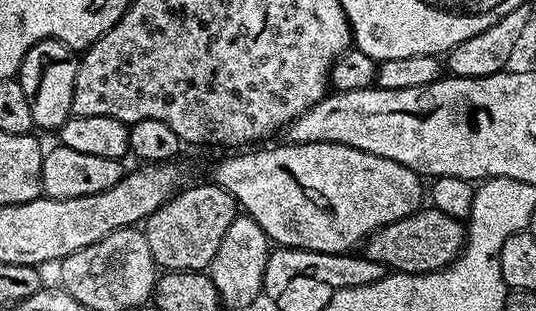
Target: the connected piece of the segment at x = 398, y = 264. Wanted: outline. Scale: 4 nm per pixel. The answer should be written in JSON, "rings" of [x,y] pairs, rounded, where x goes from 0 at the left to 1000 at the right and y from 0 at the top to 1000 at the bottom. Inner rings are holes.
{"rings":[[[785,669],[750,707],[735,707],[735,720],[705,733],[681,765],[675,817],[741,881],[800,881],[832,862],[858,826],[869,788],[866,723],[860,704],[832,695],[823,675]]]}

